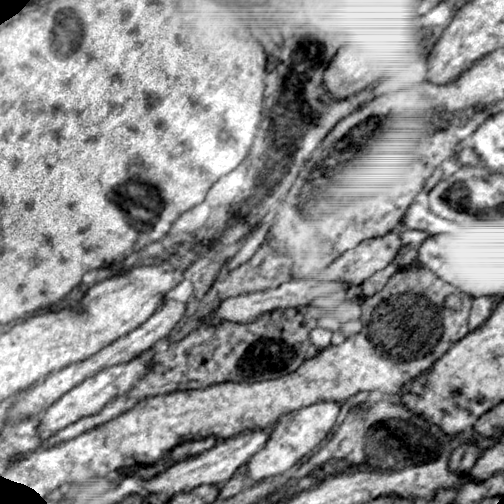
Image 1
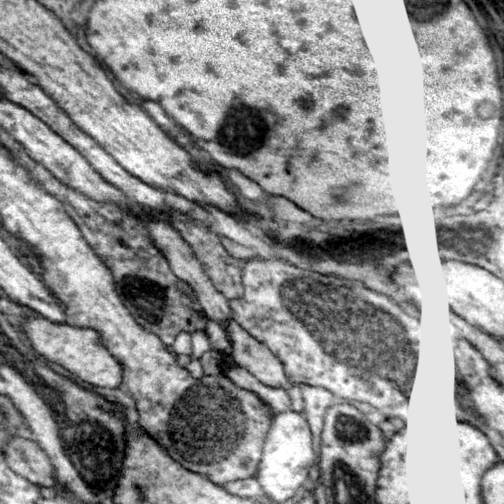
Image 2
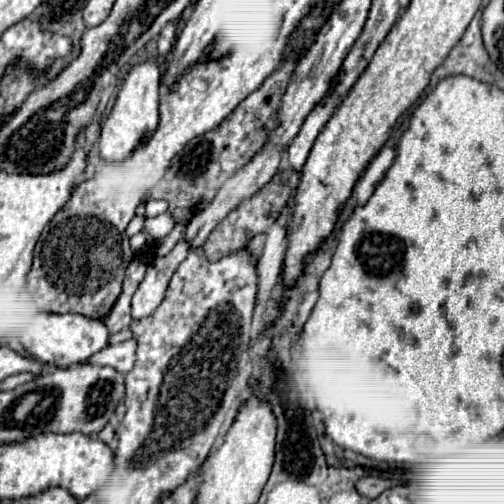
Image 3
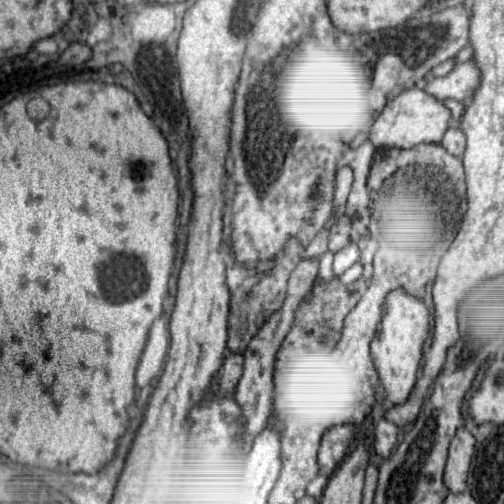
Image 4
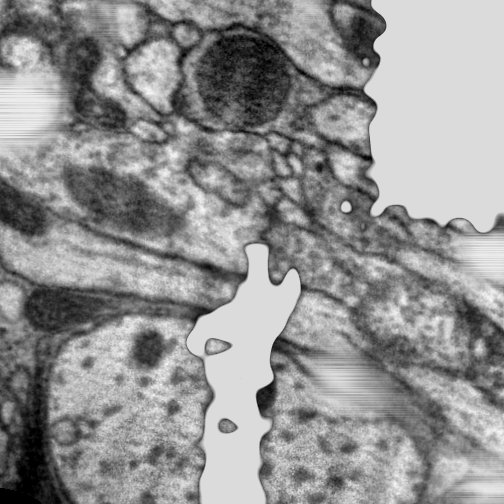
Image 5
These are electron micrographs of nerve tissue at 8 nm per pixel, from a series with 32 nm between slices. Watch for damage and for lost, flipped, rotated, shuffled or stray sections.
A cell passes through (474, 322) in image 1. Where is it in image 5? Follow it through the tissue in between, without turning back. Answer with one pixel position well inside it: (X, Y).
(187, 36)

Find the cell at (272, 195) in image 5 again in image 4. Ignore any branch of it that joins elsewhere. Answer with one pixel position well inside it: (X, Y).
(318, 247)

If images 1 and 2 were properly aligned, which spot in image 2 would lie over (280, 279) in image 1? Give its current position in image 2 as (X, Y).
(224, 288)

